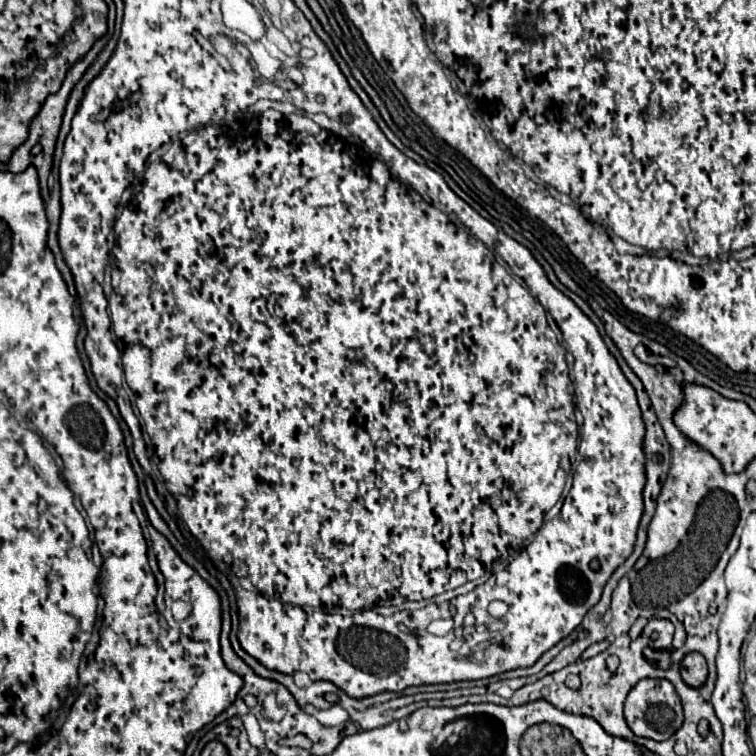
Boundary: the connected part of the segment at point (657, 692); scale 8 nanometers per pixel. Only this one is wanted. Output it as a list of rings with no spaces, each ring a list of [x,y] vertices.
[[[644,678],[630,690],[624,702],[624,716],[626,716],[630,730],[636,736],[650,738],[656,742],[668,740],[682,726],[682,720],[684,720],[682,704],[674,686],[668,680],[656,680],[656,678]]]

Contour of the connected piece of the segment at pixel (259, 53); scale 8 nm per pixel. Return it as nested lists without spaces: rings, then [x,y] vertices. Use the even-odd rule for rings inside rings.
[[[251,41],[247,44],[247,48],[250,51],[251,58],[254,59],[256,63],[256,68],[260,76],[263,78],[269,79],[273,77],[277,72],[278,65],[280,69],[282,68],[282,62],[268,53],[265,46],[262,46],[261,41]],[[271,68],[275,71],[271,71]]]

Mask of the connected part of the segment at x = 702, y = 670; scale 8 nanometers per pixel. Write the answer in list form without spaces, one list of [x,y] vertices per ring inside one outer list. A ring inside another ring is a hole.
[[[698,652],[686,654],[684,660],[682,660],[682,664],[680,664],[680,670],[682,670],[682,680],[688,686],[692,686],[692,688],[700,688],[706,682],[706,678],[708,678],[706,660]]]

